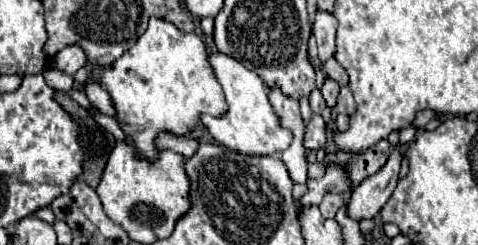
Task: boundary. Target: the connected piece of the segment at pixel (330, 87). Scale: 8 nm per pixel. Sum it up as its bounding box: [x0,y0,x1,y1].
[322,78,340,108]

